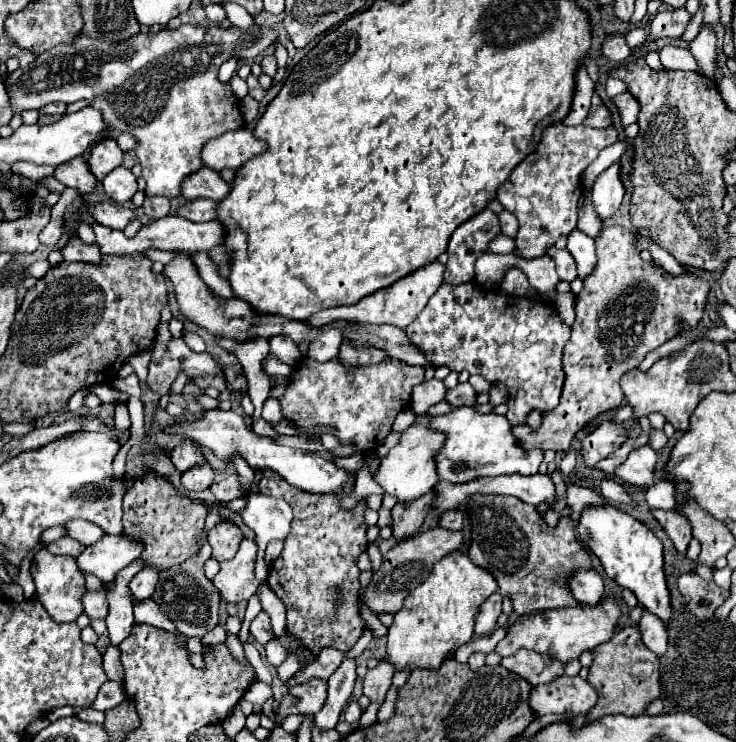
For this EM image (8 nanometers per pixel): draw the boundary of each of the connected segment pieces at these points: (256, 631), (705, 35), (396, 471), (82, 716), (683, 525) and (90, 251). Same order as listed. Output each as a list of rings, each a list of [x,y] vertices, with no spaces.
[[[259,612],[257,618],[251,622],[251,634],[263,646],[275,638],[275,634],[271,630],[271,620],[269,620],[267,612]]]
[[[703,26],[697,38],[687,42],[689,52],[695,56],[699,72],[707,76],[709,80],[715,80],[715,72],[719,68],[719,54],[717,54],[717,44],[715,44],[715,34],[711,28]]]
[[[427,414],[417,416],[417,422],[403,432],[399,444],[393,446],[389,454],[381,460],[373,476],[375,482],[383,488],[383,492],[395,496],[399,504],[403,506],[413,504],[417,498],[425,496],[439,482],[435,466],[433,466],[433,452],[441,448],[441,440],[443,440],[441,436],[437,436],[435,432],[429,432],[429,416]]]
[[[93,708],[77,710],[75,716],[83,722],[89,722],[89,724],[103,724],[103,720],[105,720],[105,712],[99,712],[99,710],[93,710]]]
[[[653,510],[653,516],[659,520],[659,524],[667,532],[667,536],[671,538],[673,546],[677,548],[677,552],[685,554],[687,544],[693,538],[689,520],[683,514],[679,514],[677,510]]]
[[[67,238],[65,246],[61,248],[61,254],[67,262],[91,262],[97,264],[101,260],[101,252],[97,250],[97,244],[85,244],[79,238]]]

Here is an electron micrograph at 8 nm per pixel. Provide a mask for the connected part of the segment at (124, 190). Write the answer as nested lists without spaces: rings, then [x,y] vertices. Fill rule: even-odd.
[[[117,166],[101,180],[107,198],[113,202],[127,202],[137,192],[137,178],[125,166]]]

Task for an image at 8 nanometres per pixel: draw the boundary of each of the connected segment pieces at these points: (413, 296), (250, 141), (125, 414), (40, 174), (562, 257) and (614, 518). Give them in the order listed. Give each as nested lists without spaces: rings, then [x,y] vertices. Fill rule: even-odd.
[[[429,262],[423,268],[417,268],[409,272],[407,276],[399,278],[389,288],[381,288],[375,294],[365,296],[365,300],[359,300],[357,304],[349,308],[327,308],[325,312],[317,312],[317,316],[309,318],[309,324],[331,324],[337,320],[361,320],[369,324],[393,324],[405,330],[417,318],[417,314],[425,308],[429,296],[433,296],[433,292],[437,290],[437,284],[441,282],[443,282],[443,264]]]
[[[241,128],[207,140],[201,150],[201,160],[207,168],[219,172],[223,168],[241,168],[261,152],[265,152],[265,142],[257,140],[251,130]]]
[[[118,403],[114,410],[115,428],[119,432],[119,443],[125,444],[129,439],[130,417],[127,405]]]
[[[18,162],[12,166],[12,172],[21,174],[33,180],[33,182],[38,182],[47,176],[53,175],[55,168],[54,166],[35,165],[31,162]]]
[[[549,246],[549,248],[545,250],[545,254],[547,254],[547,256],[551,256],[551,258],[555,260],[557,274],[559,274],[559,278],[561,278],[561,280],[571,282],[571,280],[577,276],[575,260],[573,260],[573,256],[569,254],[569,250],[567,250],[567,248],[559,250],[559,248],[555,248],[555,246]]]
[[[611,504],[585,506],[577,530],[579,540],[601,560],[607,576],[619,586],[629,588],[643,608],[657,614],[663,622],[669,622],[671,602],[663,574],[663,544],[655,538],[655,534],[645,524]]]

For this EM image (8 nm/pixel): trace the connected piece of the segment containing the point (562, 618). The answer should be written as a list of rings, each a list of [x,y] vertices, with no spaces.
[[[613,598],[601,600],[597,606],[577,606],[577,608],[555,608],[555,610],[543,610],[519,616],[509,628],[505,636],[496,646],[495,651],[501,657],[515,654],[517,650],[525,648],[535,650],[541,654],[549,654],[551,658],[559,660],[561,664],[567,664],[569,660],[577,660],[583,652],[593,650],[595,646],[607,642],[613,636],[613,628],[619,620],[621,612]]]

